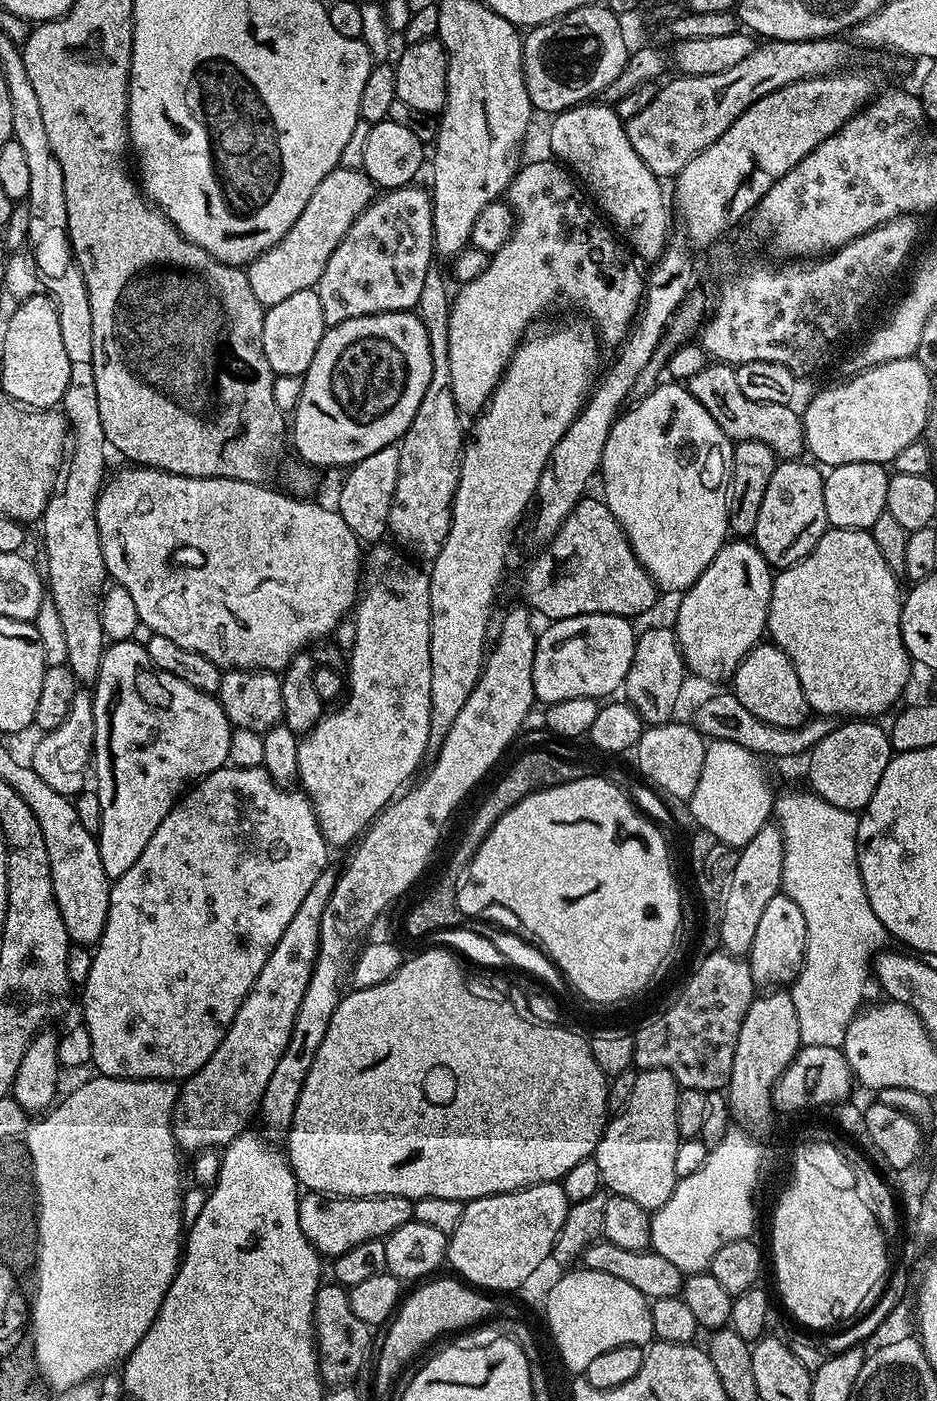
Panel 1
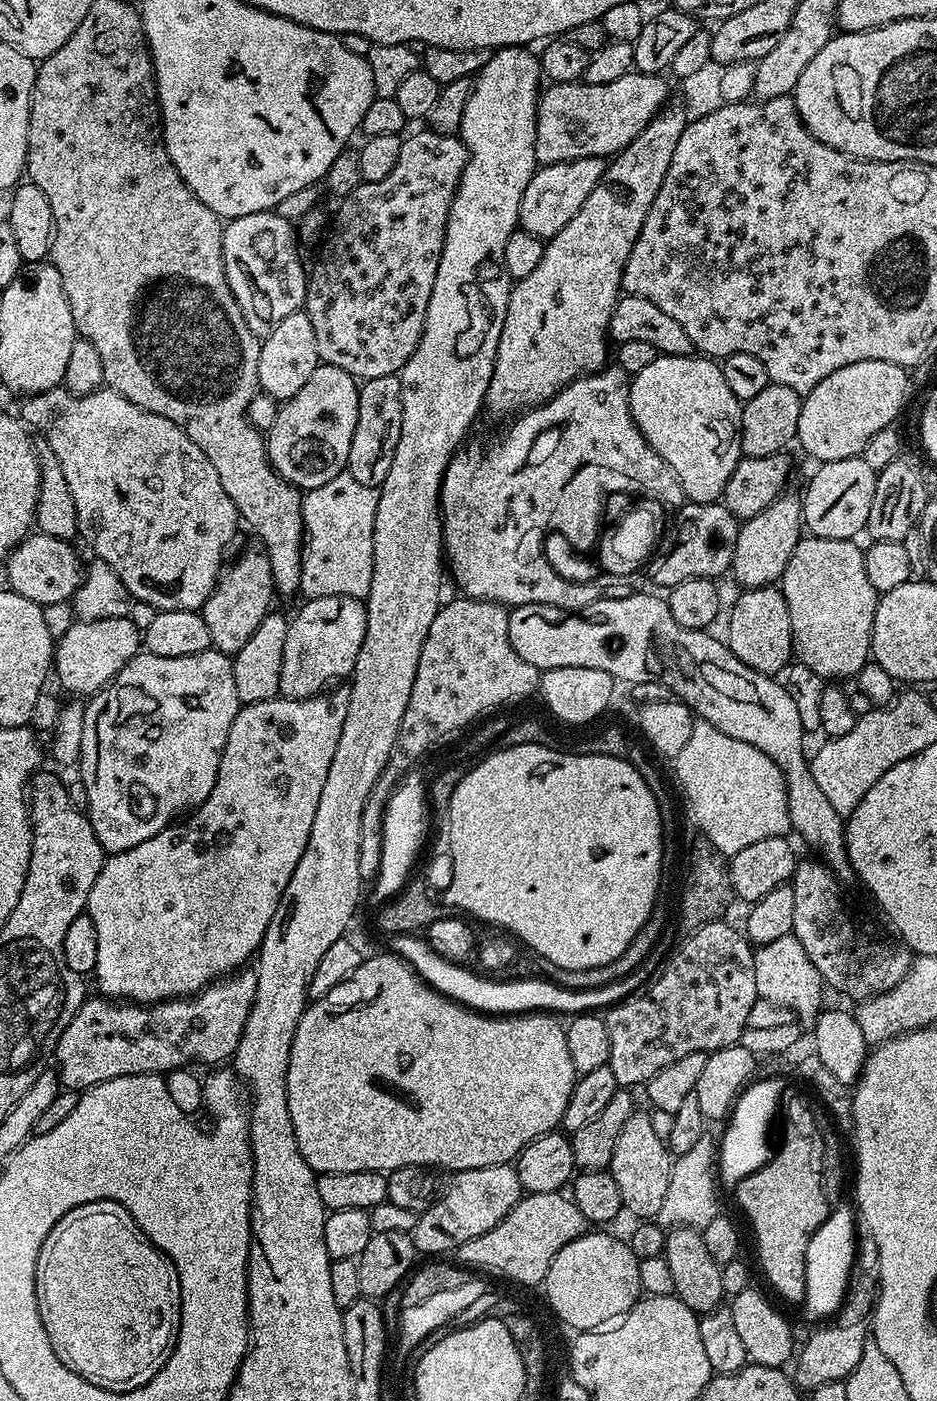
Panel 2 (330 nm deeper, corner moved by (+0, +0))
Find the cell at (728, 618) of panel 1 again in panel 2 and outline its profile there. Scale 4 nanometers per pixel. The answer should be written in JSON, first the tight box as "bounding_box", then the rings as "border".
{"bounding_box":[730,494,802,589],"border":[[[781,494],[770,506],[754,514],[754,518],[741,523],[730,569],[730,576],[740,583],[741,589],[766,588],[783,577],[790,554],[794,554],[794,546],[798,546],[802,538],[802,500],[799,495],[788,495]]]}

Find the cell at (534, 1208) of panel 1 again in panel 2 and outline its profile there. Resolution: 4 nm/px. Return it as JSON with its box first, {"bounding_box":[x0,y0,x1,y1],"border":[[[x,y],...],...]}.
{"bounding_box":[410,1164,522,1254],"border":[[[512,1164],[482,1166],[478,1170],[462,1170],[447,1181],[442,1198],[430,1206],[430,1210],[419,1213],[416,1225],[410,1234],[417,1253],[452,1254],[470,1238],[494,1230],[506,1214],[519,1202],[522,1189],[518,1174]]]}

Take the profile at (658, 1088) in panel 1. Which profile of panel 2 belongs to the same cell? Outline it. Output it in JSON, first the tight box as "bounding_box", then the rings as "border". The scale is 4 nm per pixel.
{"bounding_box":[610,1110,673,1218],"border":[[[643,1110],[633,1112],[626,1126],[622,1126],[622,1134],[618,1134],[610,1169],[614,1182],[618,1182],[618,1194],[622,1194],[625,1213],[640,1216],[636,1218],[659,1217],[666,1189],[670,1186],[673,1159],[667,1143],[652,1129],[649,1113]]]}

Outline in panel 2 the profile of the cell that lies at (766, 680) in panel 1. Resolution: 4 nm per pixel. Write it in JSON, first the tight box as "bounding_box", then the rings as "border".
{"bounding_box":[728,586,794,677],"border":[[[769,586],[745,588],[739,594],[741,596],[733,602],[732,613],[728,616],[728,648],[742,663],[750,666],[750,670],[775,677],[789,667],[794,656],[790,610],[783,591],[779,587]]]}

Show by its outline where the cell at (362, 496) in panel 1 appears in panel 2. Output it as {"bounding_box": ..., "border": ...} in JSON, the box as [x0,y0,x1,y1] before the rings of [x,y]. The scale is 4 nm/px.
{"bounding_box":[347,375,402,489],"border":[[[399,375],[370,378],[359,385],[358,422],[354,438],[350,442],[347,471],[362,486],[379,489],[390,474],[390,462],[394,462],[394,450],[398,450],[398,434],[402,430],[402,398]]]}

